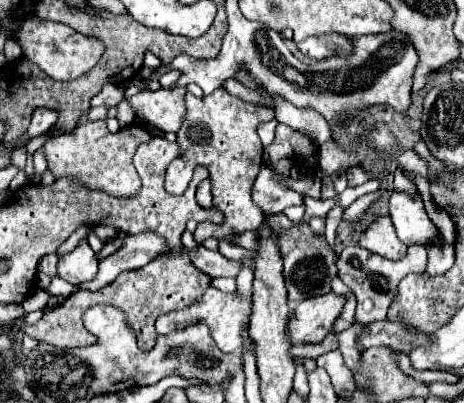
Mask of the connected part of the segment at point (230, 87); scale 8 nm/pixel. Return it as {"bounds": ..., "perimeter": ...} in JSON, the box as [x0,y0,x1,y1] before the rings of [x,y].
{"bounds":[224,79,275,109],"perimeter":[[[229,79],[225,81],[224,88],[231,95],[237,96],[243,101],[254,103],[254,104],[259,104],[260,102],[261,105],[267,106],[272,109],[274,109],[275,107],[274,102],[271,99],[266,97],[263,98],[258,92],[245,87],[236,79]]]}

